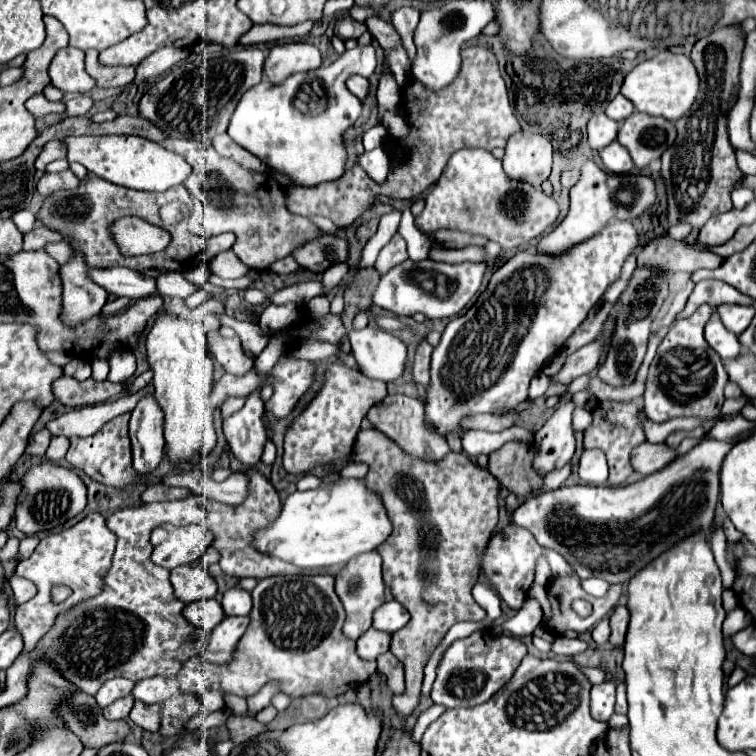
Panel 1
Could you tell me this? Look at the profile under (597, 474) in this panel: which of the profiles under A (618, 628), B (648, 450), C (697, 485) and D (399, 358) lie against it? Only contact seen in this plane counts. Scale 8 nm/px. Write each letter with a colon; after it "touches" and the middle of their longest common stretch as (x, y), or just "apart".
A: apart
B: apart
C: touches (592, 484)
D: apart

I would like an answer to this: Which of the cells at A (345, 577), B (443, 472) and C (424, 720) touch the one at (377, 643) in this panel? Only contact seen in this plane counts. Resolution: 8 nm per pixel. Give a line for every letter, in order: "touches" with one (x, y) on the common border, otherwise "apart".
A: touches (364, 632)
B: touches (390, 642)
C: apart

